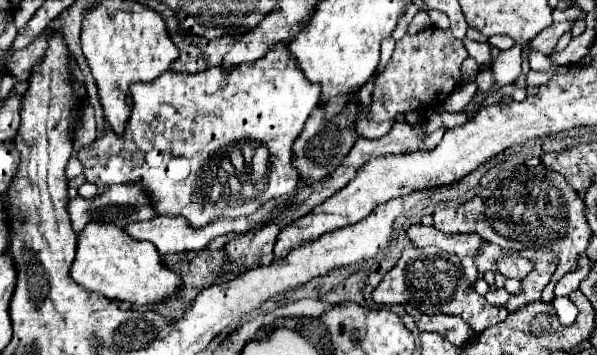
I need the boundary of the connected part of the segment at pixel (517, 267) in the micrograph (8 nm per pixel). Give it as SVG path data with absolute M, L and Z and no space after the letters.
M504 255L498 261L498 269L505 278L522 280L534 269L534 263L530 259L524 259L520 255Z

